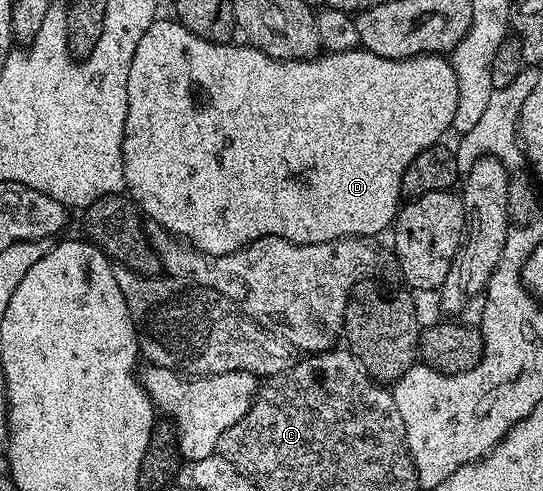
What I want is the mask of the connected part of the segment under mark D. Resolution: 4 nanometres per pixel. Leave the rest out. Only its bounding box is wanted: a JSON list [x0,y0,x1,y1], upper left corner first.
[122,18,458,256]

